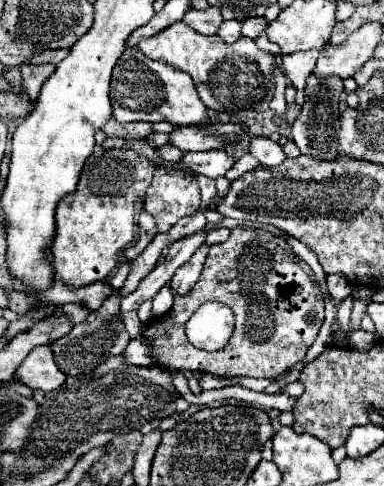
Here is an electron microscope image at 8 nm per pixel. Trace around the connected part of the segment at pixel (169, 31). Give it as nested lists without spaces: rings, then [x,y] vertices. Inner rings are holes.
[[[175,23],[157,35],[139,41],[137,47],[149,59],[163,59],[169,67],[189,73],[195,81],[195,87],[199,89],[203,103],[213,111],[223,111],[229,115],[247,111],[261,103],[275,85],[273,71],[277,67],[277,55],[261,51],[249,37],[241,37],[229,45],[217,35],[201,35],[183,23]]]

